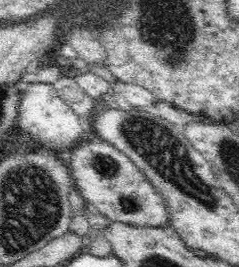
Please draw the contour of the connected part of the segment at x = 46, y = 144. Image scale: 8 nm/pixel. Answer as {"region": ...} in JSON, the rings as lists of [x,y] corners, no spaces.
{"region":[[[44,82],[30,84],[27,91],[21,93],[20,101],[19,127],[27,133],[27,137],[31,141],[41,143],[43,149],[65,149],[67,153],[71,143],[79,140],[84,133],[83,119],[69,105],[65,104],[65,101],[61,100],[53,84]]]}

